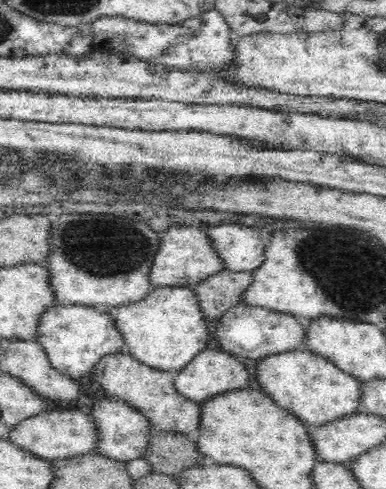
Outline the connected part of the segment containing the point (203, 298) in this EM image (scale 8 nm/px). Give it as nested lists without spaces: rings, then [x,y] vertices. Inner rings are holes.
[[[222,268],[192,286],[196,302],[206,320],[220,320],[234,305],[242,303],[241,296],[252,285],[251,272],[232,272]]]

